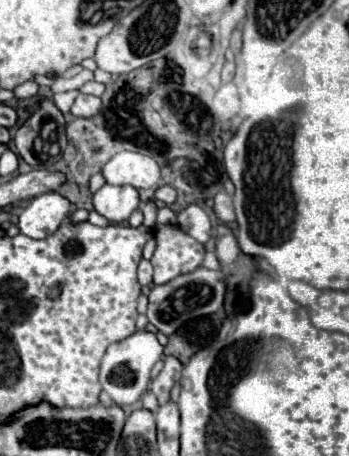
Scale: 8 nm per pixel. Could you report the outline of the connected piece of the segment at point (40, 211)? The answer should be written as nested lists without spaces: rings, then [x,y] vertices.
[[[44,192],[30,200],[18,218],[22,234],[42,240],[54,234],[70,214],[70,200],[58,192]]]

